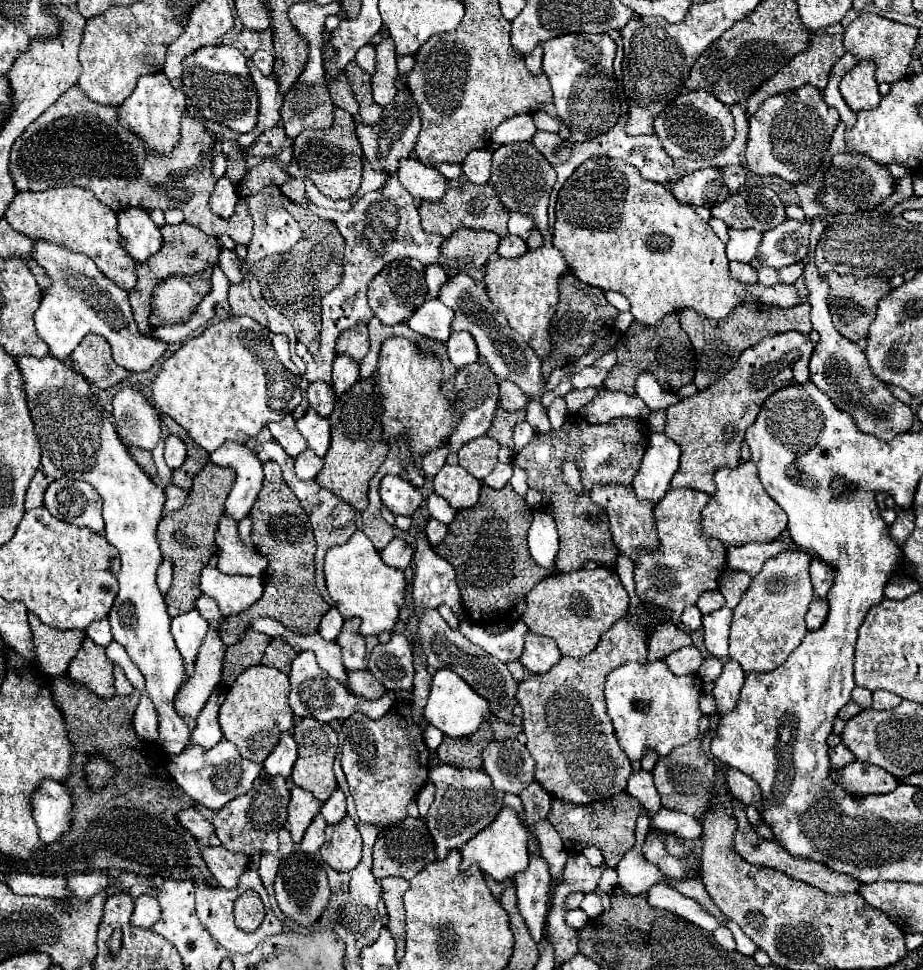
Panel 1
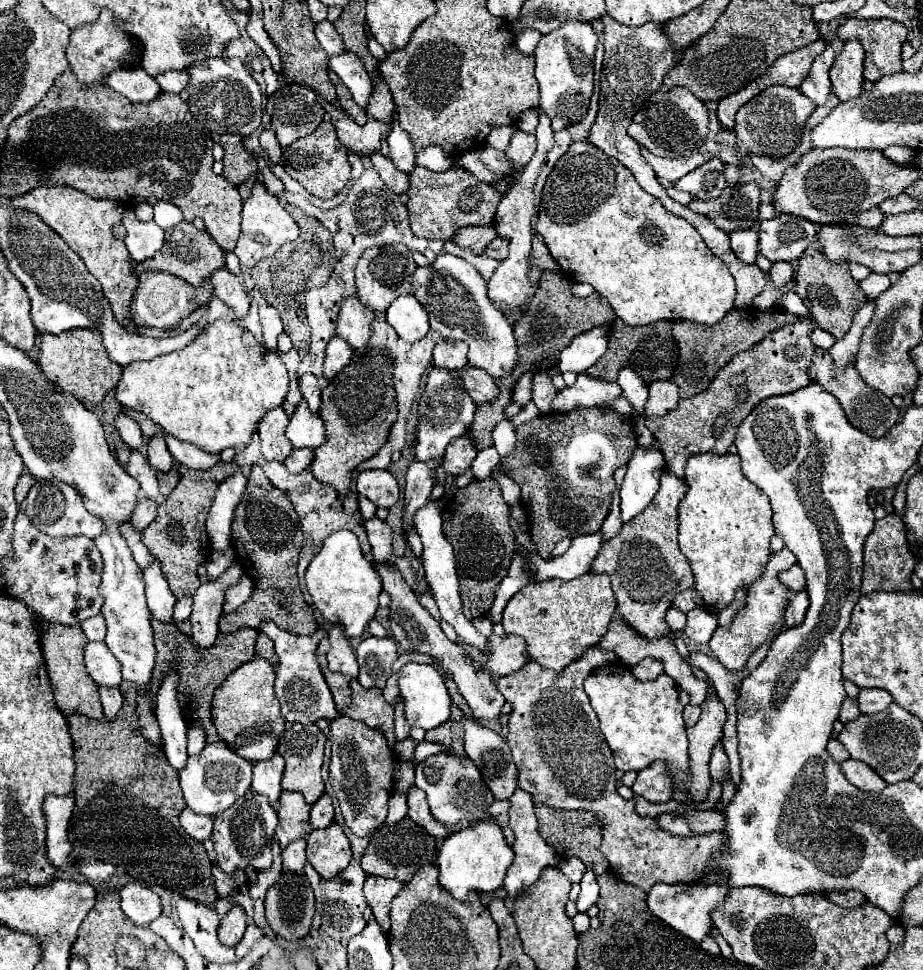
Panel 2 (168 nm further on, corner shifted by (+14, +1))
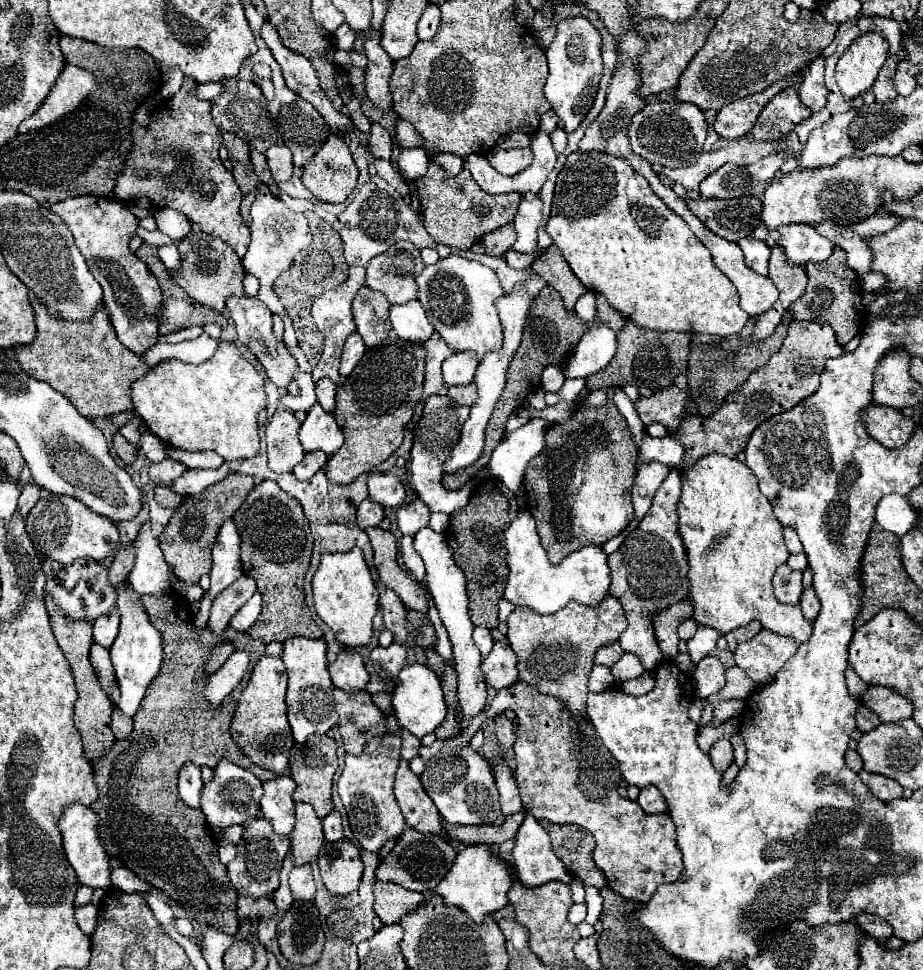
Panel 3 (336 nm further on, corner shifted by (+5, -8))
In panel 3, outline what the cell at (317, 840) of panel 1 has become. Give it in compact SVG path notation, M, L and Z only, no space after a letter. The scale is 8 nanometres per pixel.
M294 866L290 872L290 892L294 896L294 900L304 900L304 902L312 902L314 900L314 880L310 874L310 866Z

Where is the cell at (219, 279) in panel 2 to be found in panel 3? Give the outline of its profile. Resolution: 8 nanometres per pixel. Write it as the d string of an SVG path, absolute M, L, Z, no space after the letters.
M230 296L226 302L226 308L236 324L236 332L238 332L238 340L248 346L248 350L256 356L256 360L262 364L264 372L268 374L268 380L282 392L288 390L290 382L294 380L296 374L296 360L294 356L288 352L284 340L278 340L272 332L272 314L268 310L268 306L264 302L260 302L258 298L248 298L248 296Z

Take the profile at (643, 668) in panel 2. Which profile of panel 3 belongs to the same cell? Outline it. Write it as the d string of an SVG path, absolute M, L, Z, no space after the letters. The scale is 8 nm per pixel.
M644 672L640 678L626 680L620 684L620 690L630 696L642 696L654 688L654 676L650 672Z

